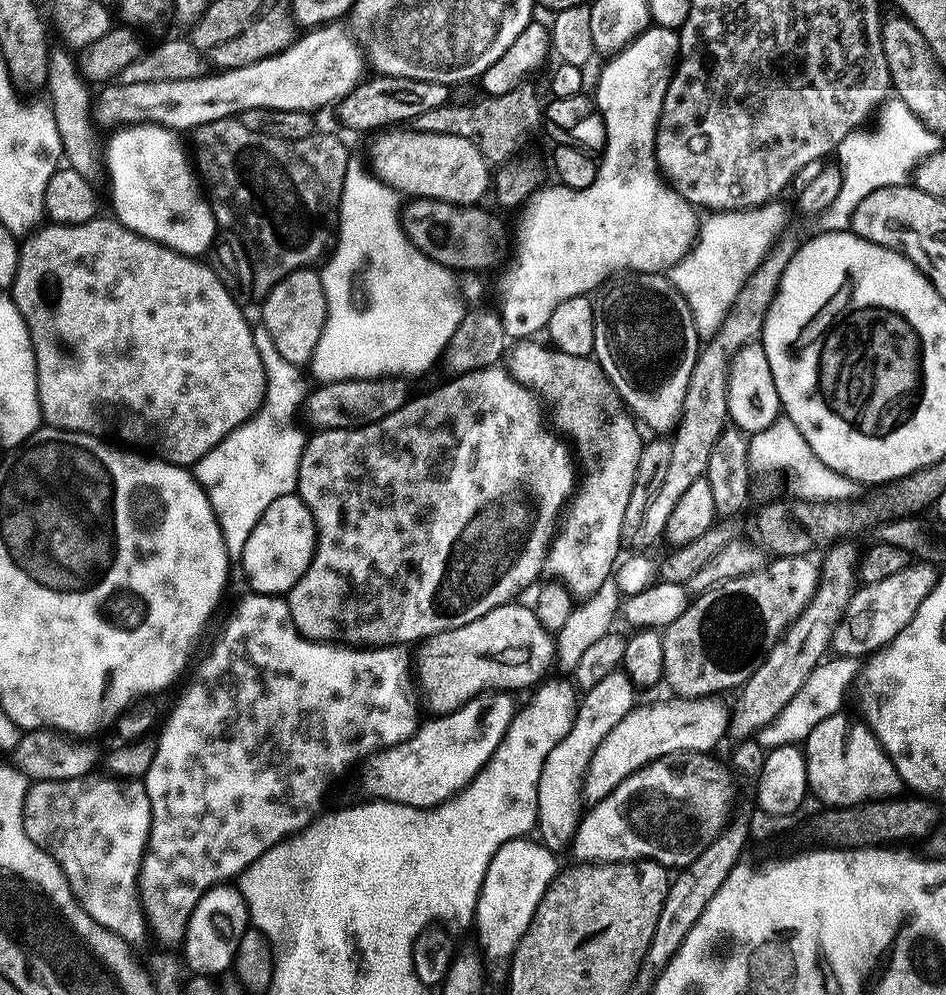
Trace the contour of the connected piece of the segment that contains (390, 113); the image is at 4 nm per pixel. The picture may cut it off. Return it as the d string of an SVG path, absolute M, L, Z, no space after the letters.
M379 74L373 77L373 80L365 79L349 96L339 101L340 120L352 132L372 132L375 128L386 127L387 124L400 126L403 120L416 122L422 114L443 108L450 100L450 88L446 84Z

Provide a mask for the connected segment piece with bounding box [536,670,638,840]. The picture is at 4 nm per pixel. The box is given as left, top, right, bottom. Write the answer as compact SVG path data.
M622 670L608 673L595 686L585 691L585 698L579 701L576 709L575 720L571 730L556 744L544 760L542 774L539 776L537 809L547 810L547 822L555 826L552 834L556 838L569 839L575 833L582 815L580 803L579 784L580 779L587 771L590 758L594 750L601 744L602 738L610 732L632 711L634 701L638 695L632 679Z

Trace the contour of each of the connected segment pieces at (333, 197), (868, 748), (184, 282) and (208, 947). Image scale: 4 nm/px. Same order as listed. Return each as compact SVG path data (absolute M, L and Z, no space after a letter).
M238 118L206 122L191 129L191 136L190 152L194 157L194 168L211 203L212 217L217 222L236 220L240 227L238 239L252 259L252 291L257 297L267 296L279 280L300 268L315 265L315 260L325 255L324 247L327 244L329 247L334 240L334 225L338 220L336 211L340 206L350 159L347 146L338 137L320 130L297 140L270 138L266 134L246 130Z
M837 714L818 722L802 741L805 770L808 775L808 787L811 795L816 795L829 809L855 808L858 804L867 804L870 800L883 800L901 795L902 781L892 760L884 753L884 748L876 740L871 728L863 719Z
M97 218L90 221L89 224L53 224L49 223L48 228L41 227L39 230L33 231L27 237L28 240L19 245L18 251L20 261L16 263L16 278L10 285L10 299L16 305L17 310L22 314L24 324L28 327L28 336L32 339L32 350L36 353L36 396L40 399L40 414L45 425L60 428L64 432L82 432L85 436L95 436L97 438L107 437L107 432L112 436L117 436L120 441L128 446L140 446L136 444L145 444L148 448L157 448L159 455L167 460L169 464L179 464L181 466L195 466L199 460L209 452L214 445L224 440L225 436L229 436L234 429L243 424L257 411L258 408L258 392L256 396L256 387L261 387L262 381L265 379L264 362L262 359L261 349L256 349L256 340L252 337L252 332L248 329L248 320L243 316L241 305L234 302L234 298L230 298L230 294L222 286L222 282L216 273L203 259L186 256L182 252L176 252L163 244L157 244L155 240L150 240L146 236L140 236L136 232L132 232L124 224L115 218Z
M217 886L204 894L198 906L194 906L188 919L188 929L182 937L183 963L187 967L189 964L193 973L209 978L219 977L233 967L238 942L250 924L248 905L244 903L243 896L235 887L228 887L232 886Z

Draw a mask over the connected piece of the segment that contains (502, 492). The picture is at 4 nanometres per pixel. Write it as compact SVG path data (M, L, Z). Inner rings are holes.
M507 367L477 368L475 372L465 372L452 379L456 380L426 393L425 396L413 395L407 404L394 410L394 414L382 418L377 424L329 426L316 430L318 432L313 436L307 437L296 471L296 487L300 499L310 510L316 523L316 553L313 554L303 578L286 593L290 618L307 640L340 642L345 639L343 636L364 636L372 631L372 636L376 639L373 641L380 644L408 642L404 640L423 642L439 632L449 632L458 626L480 620L482 614L519 597L516 595L523 588L537 583L536 575L546 568L548 549L552 546L562 513L574 492L573 485L571 488L564 482L564 455L568 448L554 433L540 425L537 393L527 384L520 384Z

